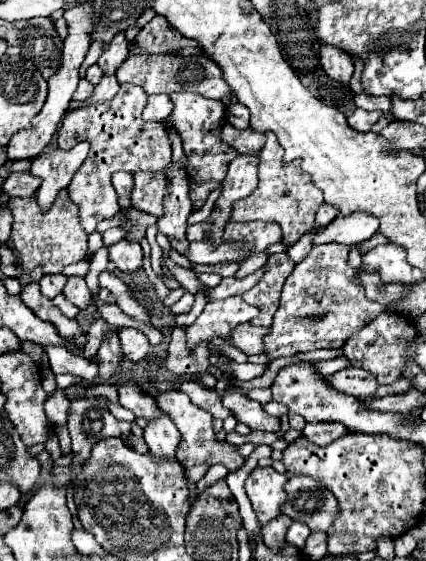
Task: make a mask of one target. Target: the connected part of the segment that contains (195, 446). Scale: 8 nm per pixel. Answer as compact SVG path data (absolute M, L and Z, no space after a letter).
M169 390L165 394L159 394L157 398L157 404L161 410L165 410L171 420L175 422L177 430L181 432L181 442L179 442L179 452L175 454L177 460L183 464L183 468L191 468L191 466L197 466L197 464L207 464L207 466L215 466L215 464L223 464L227 468L227 474L239 470L243 464L245 464L245 458L239 456L237 452L237 446L229 444L229 442L217 442L215 436L213 436L213 426L211 426L211 420L213 416L205 410L201 410L199 406L191 404L191 400L179 392L179 390Z

